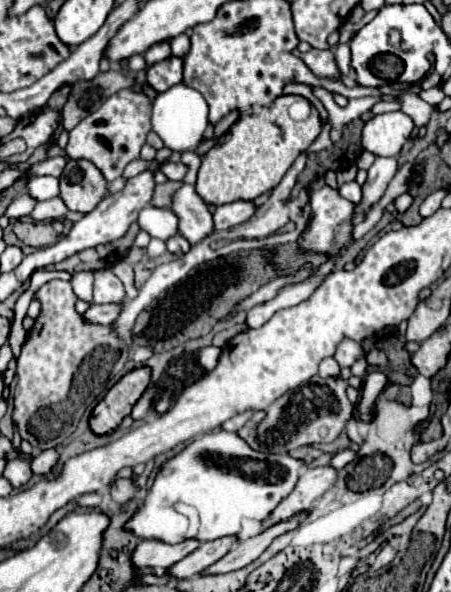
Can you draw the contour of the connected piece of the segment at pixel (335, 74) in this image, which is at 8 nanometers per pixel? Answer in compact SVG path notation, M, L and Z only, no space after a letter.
M312 48L310 52L306 54L300 53L297 49L293 50L293 54L299 56L306 62L306 66L320 78L340 78L340 72L336 68L336 62L334 62L334 52L332 50L318 50L318 48Z

